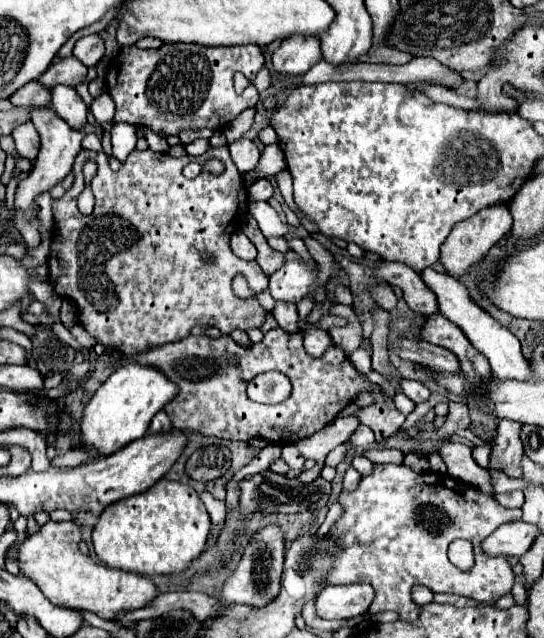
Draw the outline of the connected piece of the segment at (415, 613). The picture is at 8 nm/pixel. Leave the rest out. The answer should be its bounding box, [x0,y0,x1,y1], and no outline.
[326,465,522,621]

